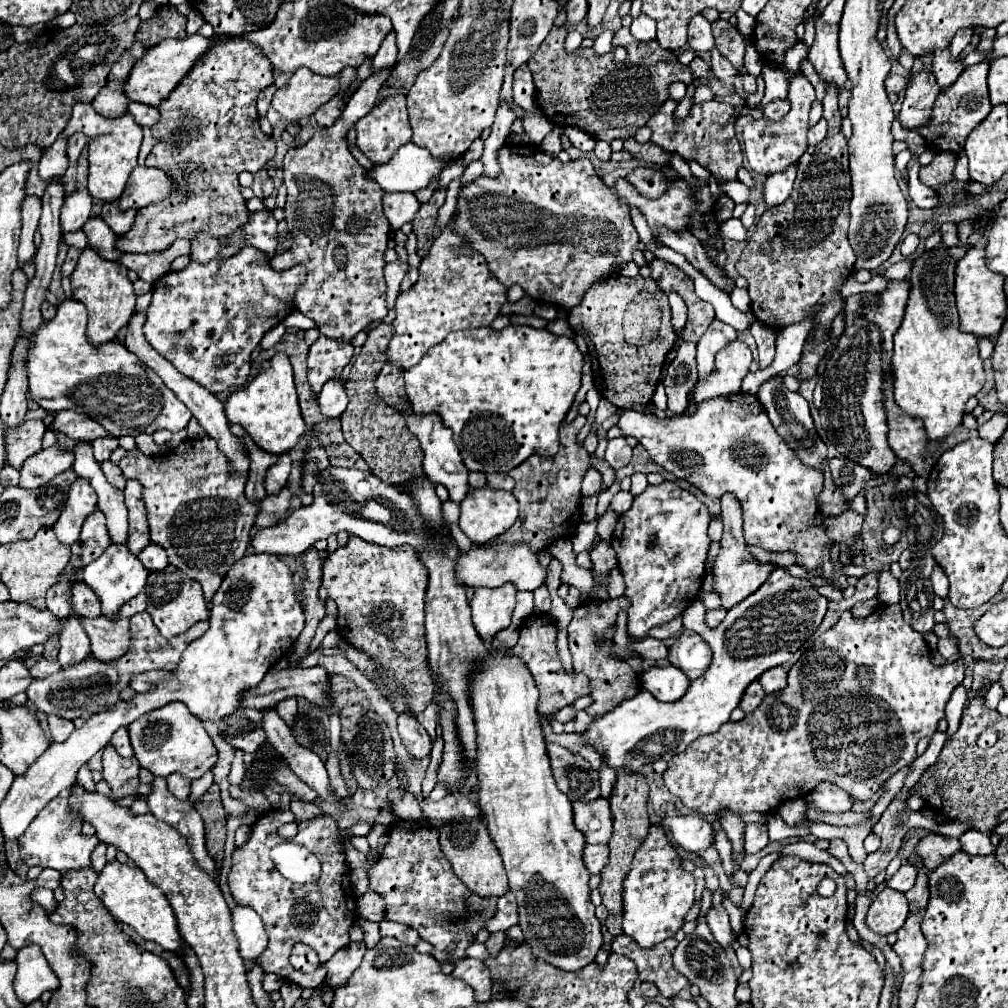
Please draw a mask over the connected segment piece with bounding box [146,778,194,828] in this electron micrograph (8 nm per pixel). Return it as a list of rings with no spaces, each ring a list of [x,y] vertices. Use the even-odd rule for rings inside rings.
[[[154,778],[152,780],[152,792],[146,796],[150,812],[164,820],[170,826],[178,826],[190,810],[194,810],[194,804],[190,800],[178,800],[170,790],[166,788],[166,778]]]

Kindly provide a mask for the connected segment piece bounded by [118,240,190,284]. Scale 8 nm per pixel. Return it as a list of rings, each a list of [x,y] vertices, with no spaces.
[[[176,240],[170,248],[162,252],[150,252],[150,254],[124,254],[120,256],[120,264],[124,264],[128,270],[138,272],[140,280],[154,284],[160,276],[170,272],[170,264],[178,256],[188,256],[190,242],[188,240]]]

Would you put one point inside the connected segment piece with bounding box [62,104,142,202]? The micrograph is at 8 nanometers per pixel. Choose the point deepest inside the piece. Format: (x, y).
(114, 142)

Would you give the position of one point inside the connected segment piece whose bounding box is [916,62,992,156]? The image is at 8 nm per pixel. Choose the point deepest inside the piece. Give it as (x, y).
(959, 108)

